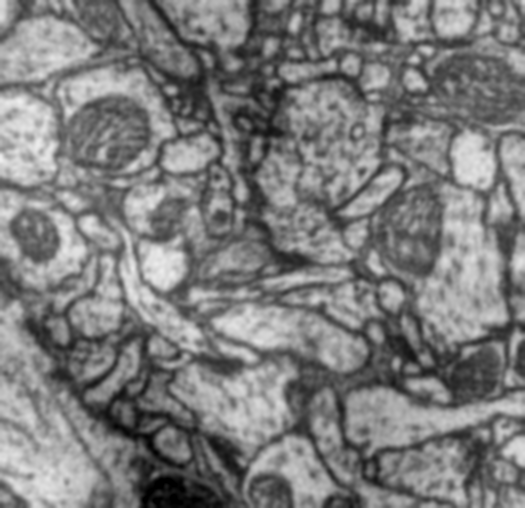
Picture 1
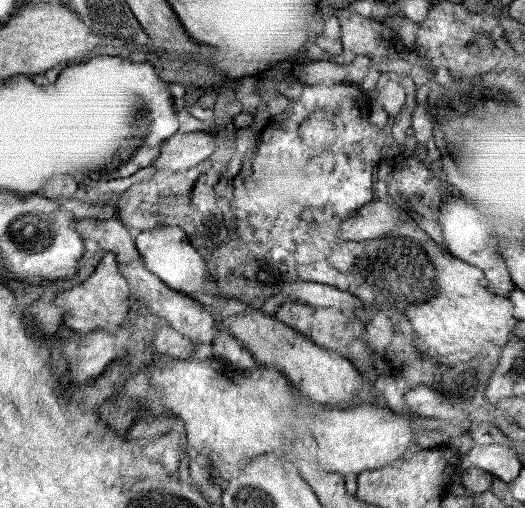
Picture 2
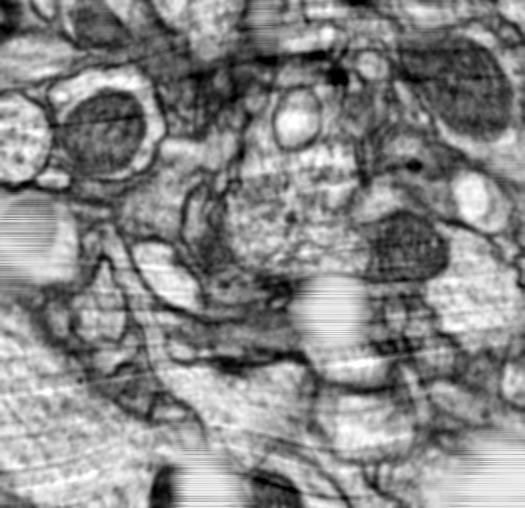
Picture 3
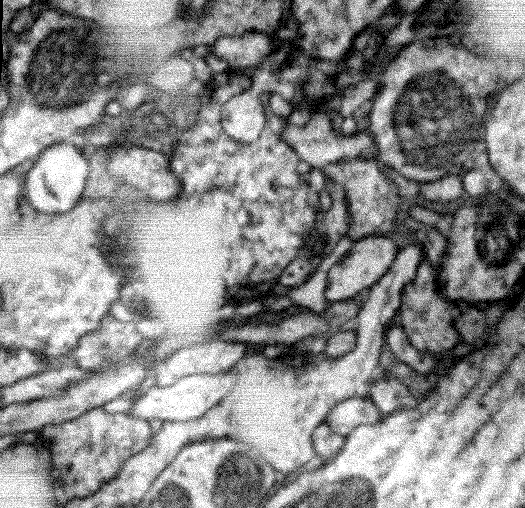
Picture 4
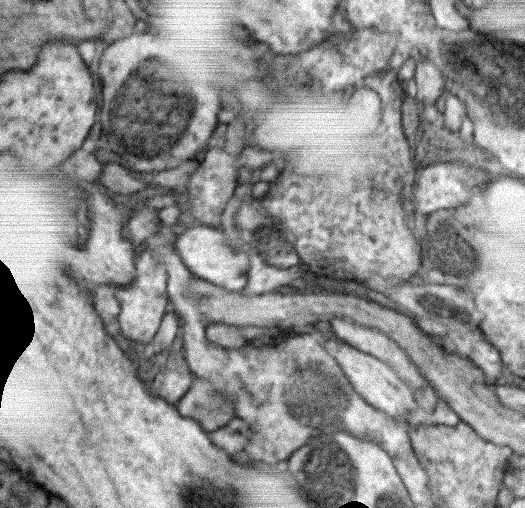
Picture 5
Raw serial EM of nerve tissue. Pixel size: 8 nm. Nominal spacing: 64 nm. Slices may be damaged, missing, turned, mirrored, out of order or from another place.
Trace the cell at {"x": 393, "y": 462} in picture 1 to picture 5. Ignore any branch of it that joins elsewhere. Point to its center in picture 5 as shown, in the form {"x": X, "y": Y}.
{"x": 463, "y": 473}

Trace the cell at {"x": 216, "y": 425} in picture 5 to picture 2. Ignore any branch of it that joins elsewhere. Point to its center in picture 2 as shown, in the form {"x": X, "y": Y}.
{"x": 139, "y": 432}

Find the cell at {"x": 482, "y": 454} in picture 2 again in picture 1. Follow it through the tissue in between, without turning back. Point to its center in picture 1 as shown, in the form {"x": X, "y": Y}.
{"x": 524, "y": 451}

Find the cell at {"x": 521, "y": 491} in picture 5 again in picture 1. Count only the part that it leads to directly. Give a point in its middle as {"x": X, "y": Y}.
{"x": 502, "y": 471}

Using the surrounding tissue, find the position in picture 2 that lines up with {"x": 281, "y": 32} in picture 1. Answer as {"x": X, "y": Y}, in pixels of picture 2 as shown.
{"x": 305, "y": 30}

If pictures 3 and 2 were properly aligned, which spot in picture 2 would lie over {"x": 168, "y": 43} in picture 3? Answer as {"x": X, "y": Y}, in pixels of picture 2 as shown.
{"x": 190, "y": 52}

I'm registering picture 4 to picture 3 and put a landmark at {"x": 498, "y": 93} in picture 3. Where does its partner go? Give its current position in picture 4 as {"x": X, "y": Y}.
{"x": 33, "y": 76}

